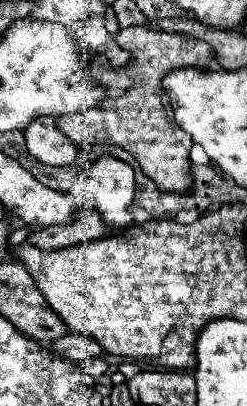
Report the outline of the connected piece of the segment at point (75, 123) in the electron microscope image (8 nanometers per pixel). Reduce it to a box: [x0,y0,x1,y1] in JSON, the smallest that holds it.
[57,27,215,193]

